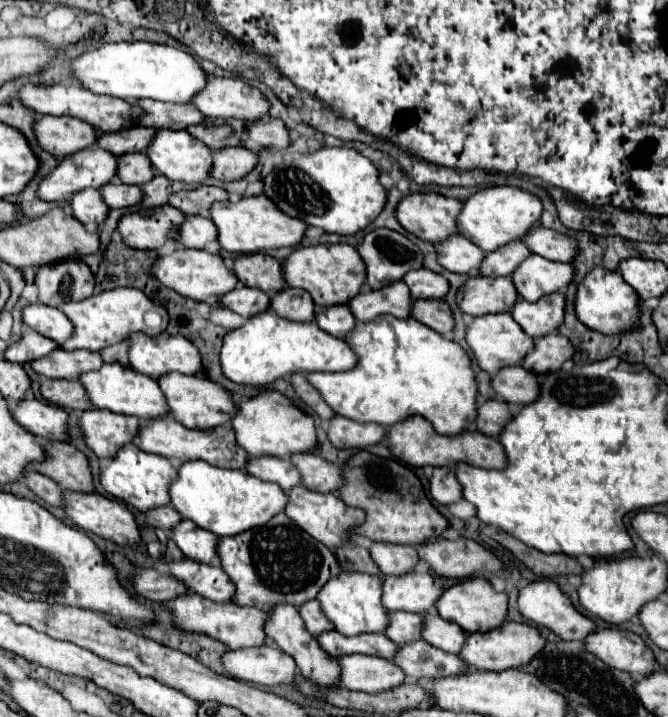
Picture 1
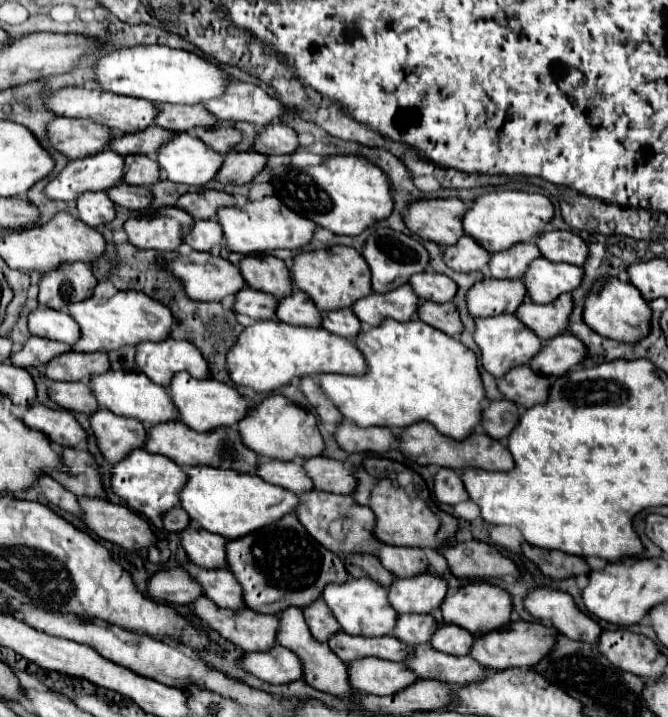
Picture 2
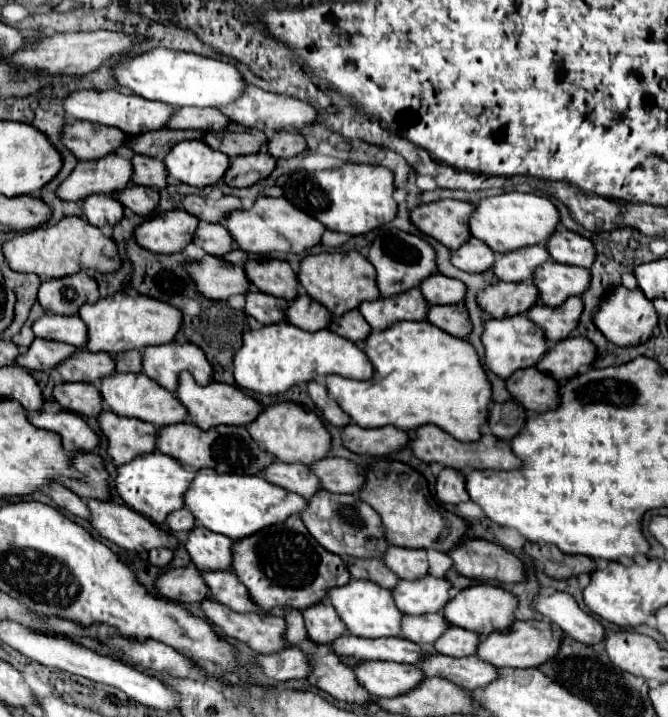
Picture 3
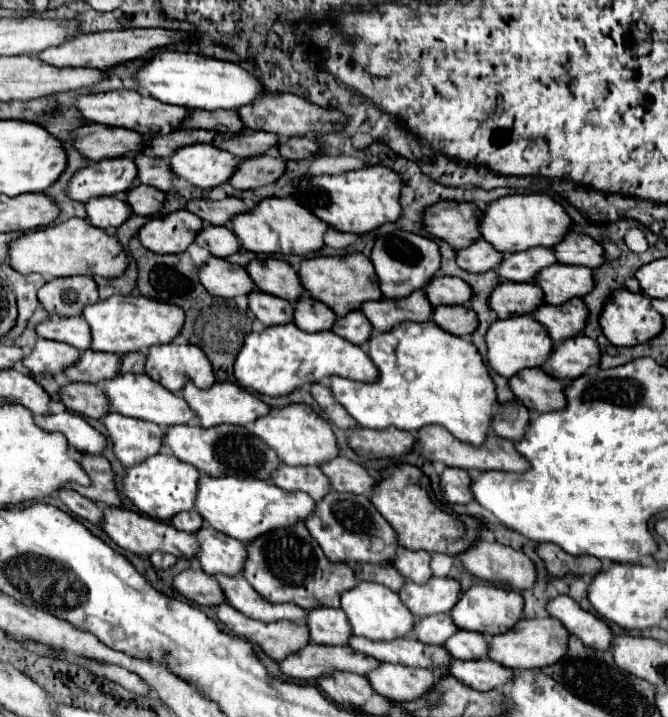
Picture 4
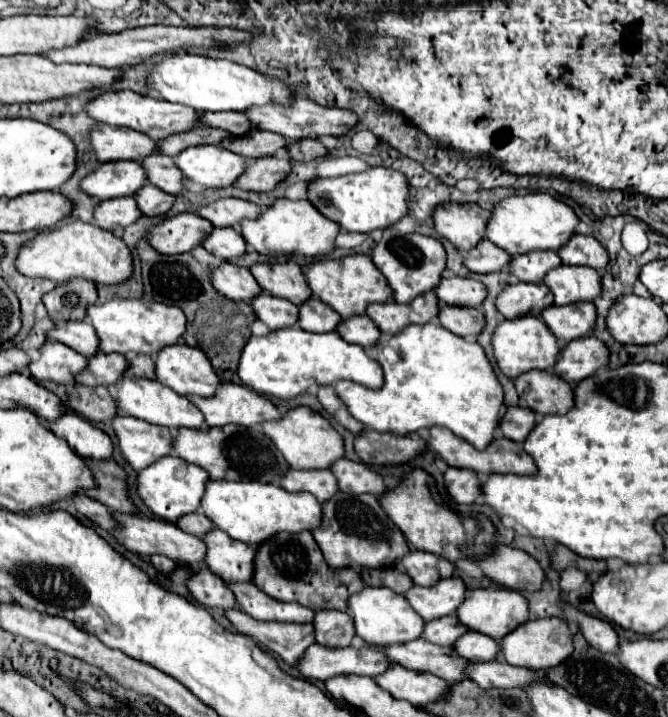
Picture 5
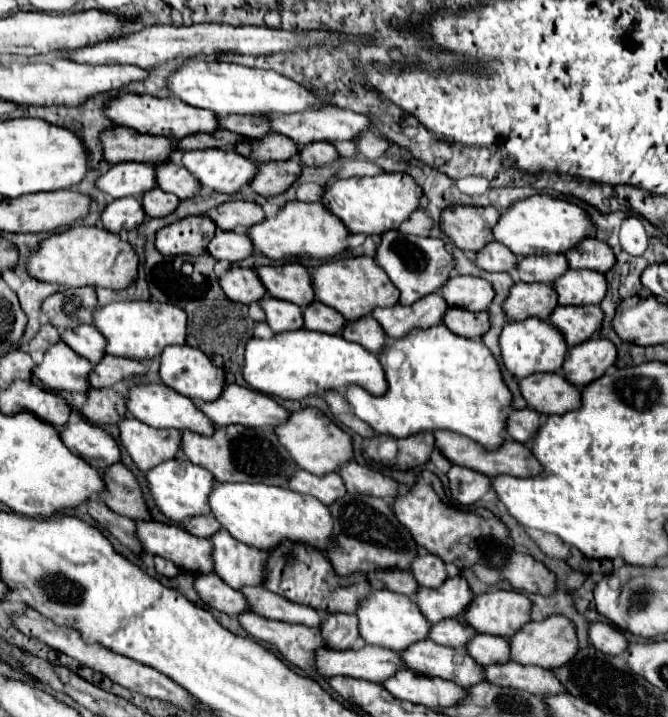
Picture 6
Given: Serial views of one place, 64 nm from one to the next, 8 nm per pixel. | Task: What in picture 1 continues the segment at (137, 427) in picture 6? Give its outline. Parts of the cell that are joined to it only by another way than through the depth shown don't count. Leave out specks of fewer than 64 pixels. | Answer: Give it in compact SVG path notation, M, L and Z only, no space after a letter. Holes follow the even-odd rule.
M86 410L80 418L80 428L86 436L86 444L96 452L98 458L116 456L116 452L136 438L140 420L134 416L114 414L110 410Z

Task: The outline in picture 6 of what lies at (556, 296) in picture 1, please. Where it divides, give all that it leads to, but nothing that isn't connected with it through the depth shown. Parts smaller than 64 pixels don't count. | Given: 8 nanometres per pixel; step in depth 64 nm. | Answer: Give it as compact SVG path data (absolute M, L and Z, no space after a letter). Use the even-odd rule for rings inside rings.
M556 306L550 314L550 322L564 332L568 346L582 344L596 336L602 328L600 306Z

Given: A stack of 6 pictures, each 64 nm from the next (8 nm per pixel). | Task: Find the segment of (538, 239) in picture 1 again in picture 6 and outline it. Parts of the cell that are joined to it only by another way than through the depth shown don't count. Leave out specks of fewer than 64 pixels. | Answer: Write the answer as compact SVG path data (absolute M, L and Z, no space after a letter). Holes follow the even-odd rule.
M586 238L582 244L566 252L570 268L588 268L596 272L608 272L612 264L616 264L616 256L612 248L598 240L598 238Z

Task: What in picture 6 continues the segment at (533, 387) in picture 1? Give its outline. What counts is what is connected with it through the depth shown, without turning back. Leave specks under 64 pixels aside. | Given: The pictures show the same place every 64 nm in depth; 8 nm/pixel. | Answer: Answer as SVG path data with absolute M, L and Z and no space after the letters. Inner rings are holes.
M532 374L520 380L520 390L528 406L544 416L564 414L580 406L580 388L568 384L562 374Z

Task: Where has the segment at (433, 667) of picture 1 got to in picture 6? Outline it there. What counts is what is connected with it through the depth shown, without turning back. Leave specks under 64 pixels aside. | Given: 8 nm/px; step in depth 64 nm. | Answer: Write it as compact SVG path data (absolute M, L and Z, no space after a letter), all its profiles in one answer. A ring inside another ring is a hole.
M516 662L486 666L486 680L496 686L510 686L532 692L536 696L552 696L552 692L566 692L566 688L556 680L552 670L522 666Z

